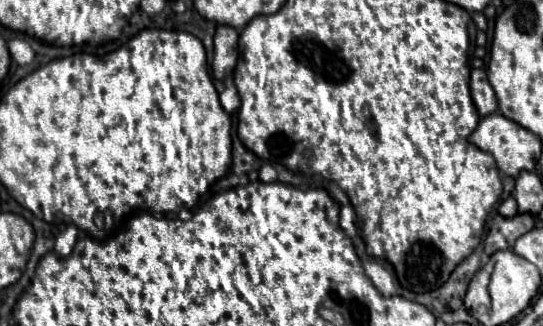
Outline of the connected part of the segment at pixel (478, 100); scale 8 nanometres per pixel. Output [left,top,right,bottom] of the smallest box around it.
[471,69,497,115]

